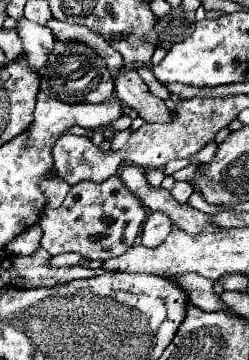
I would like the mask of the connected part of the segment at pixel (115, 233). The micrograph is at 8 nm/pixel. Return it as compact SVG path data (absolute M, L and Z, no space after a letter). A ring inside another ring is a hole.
M110 176L104 182L78 182L68 192L64 204L56 210L44 210L40 226L44 230L42 248L56 256L78 252L92 260L108 260L124 254L140 234L146 208L124 188L120 176Z

